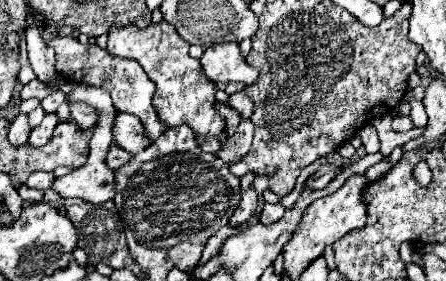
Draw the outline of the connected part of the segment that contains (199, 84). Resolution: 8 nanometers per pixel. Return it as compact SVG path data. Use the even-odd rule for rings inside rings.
M161 20L159 24L149 24L147 28L137 28L133 24L111 28L107 50L111 56L133 58L143 66L149 80L157 88L153 106L161 122L167 122L169 126L187 124L193 128L197 138L219 136L225 130L225 120L215 110L217 84L201 74L201 62L189 56L189 46L191 44L181 40L169 22Z

